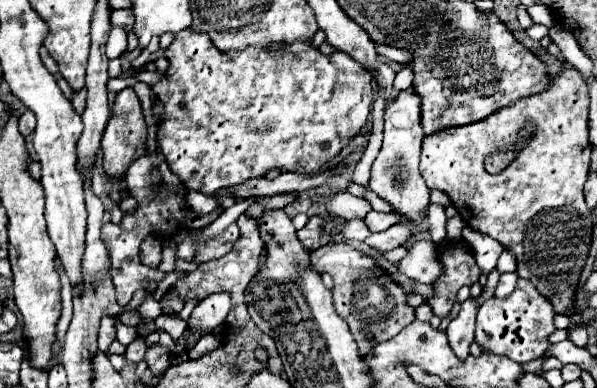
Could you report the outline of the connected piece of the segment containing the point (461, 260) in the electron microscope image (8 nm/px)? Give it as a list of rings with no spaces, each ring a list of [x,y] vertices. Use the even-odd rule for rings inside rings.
[[[465,240],[447,242],[443,248],[439,248],[437,258],[441,262],[443,272],[435,280],[435,294],[427,298],[427,304],[431,306],[435,316],[445,318],[455,302],[455,294],[459,292],[459,288],[473,286],[479,280],[481,270]]]

